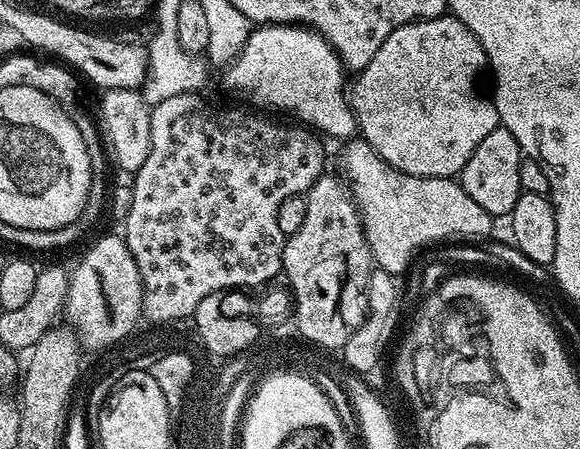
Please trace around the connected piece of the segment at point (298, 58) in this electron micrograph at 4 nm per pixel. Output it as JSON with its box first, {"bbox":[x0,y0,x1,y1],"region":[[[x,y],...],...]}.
{"bbox":[222,23,357,141],"region":[[[290,23],[257,26],[222,73],[225,89],[253,103],[248,104],[253,108],[293,115],[297,124],[324,137],[333,135],[339,141],[357,134],[356,114],[346,102],[346,68],[336,50],[311,27]]]}

